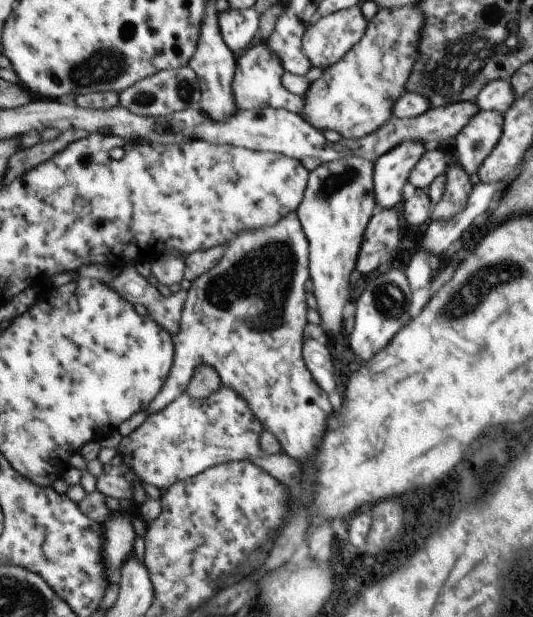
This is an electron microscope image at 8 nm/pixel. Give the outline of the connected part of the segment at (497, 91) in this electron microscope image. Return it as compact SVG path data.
M494 80L479 93L475 104L479 111L497 111L502 114L515 103L515 92L509 80Z

